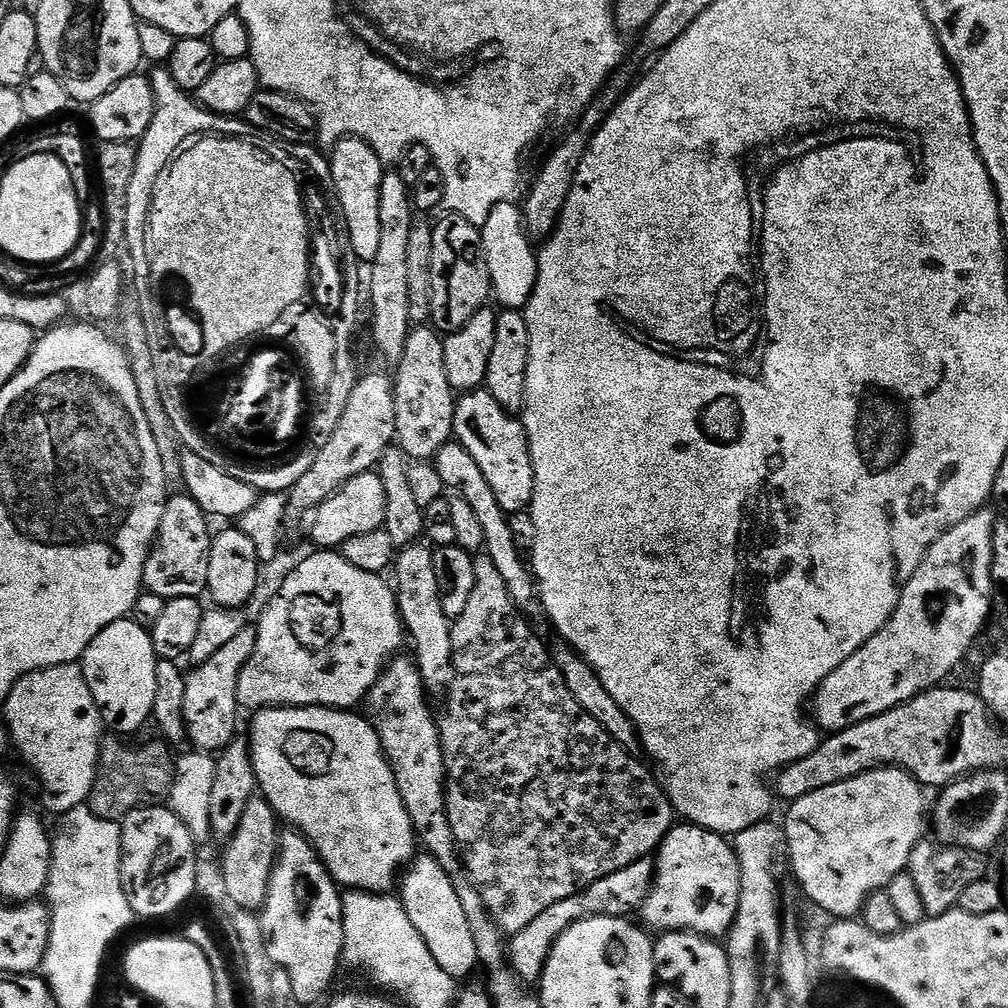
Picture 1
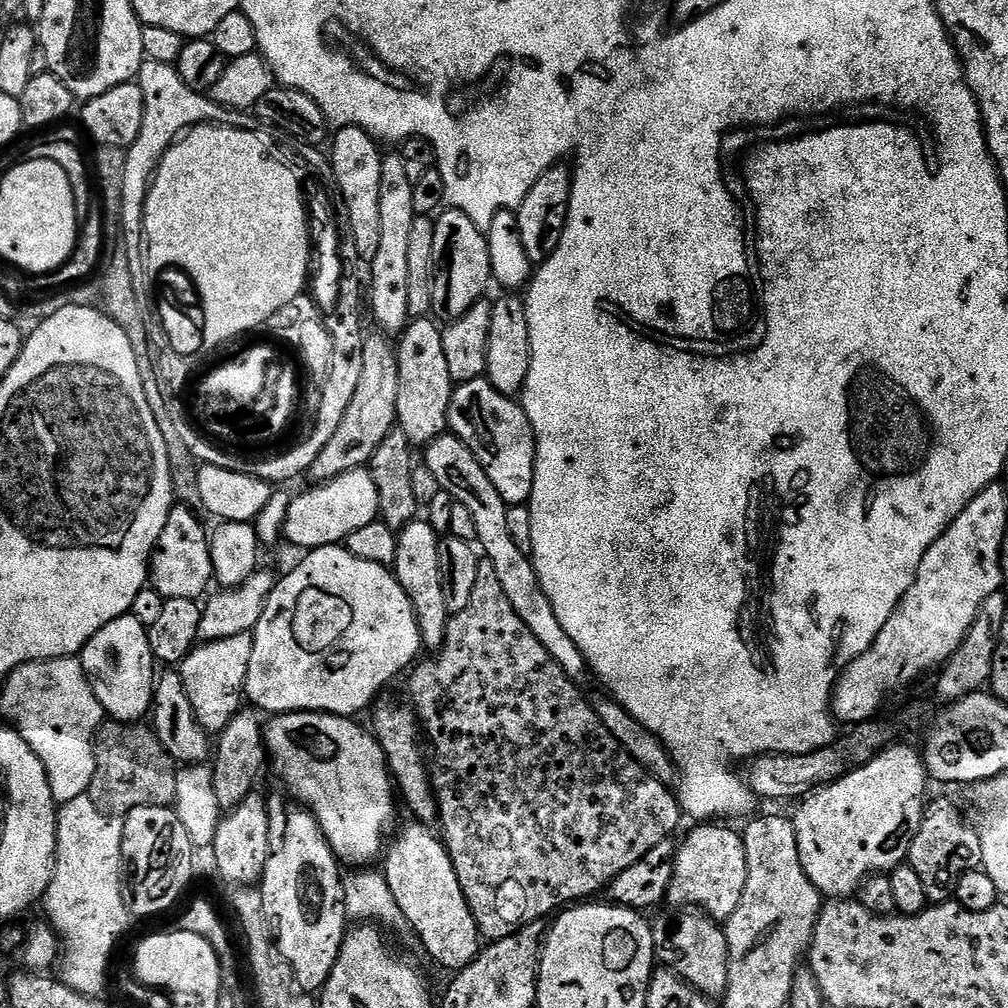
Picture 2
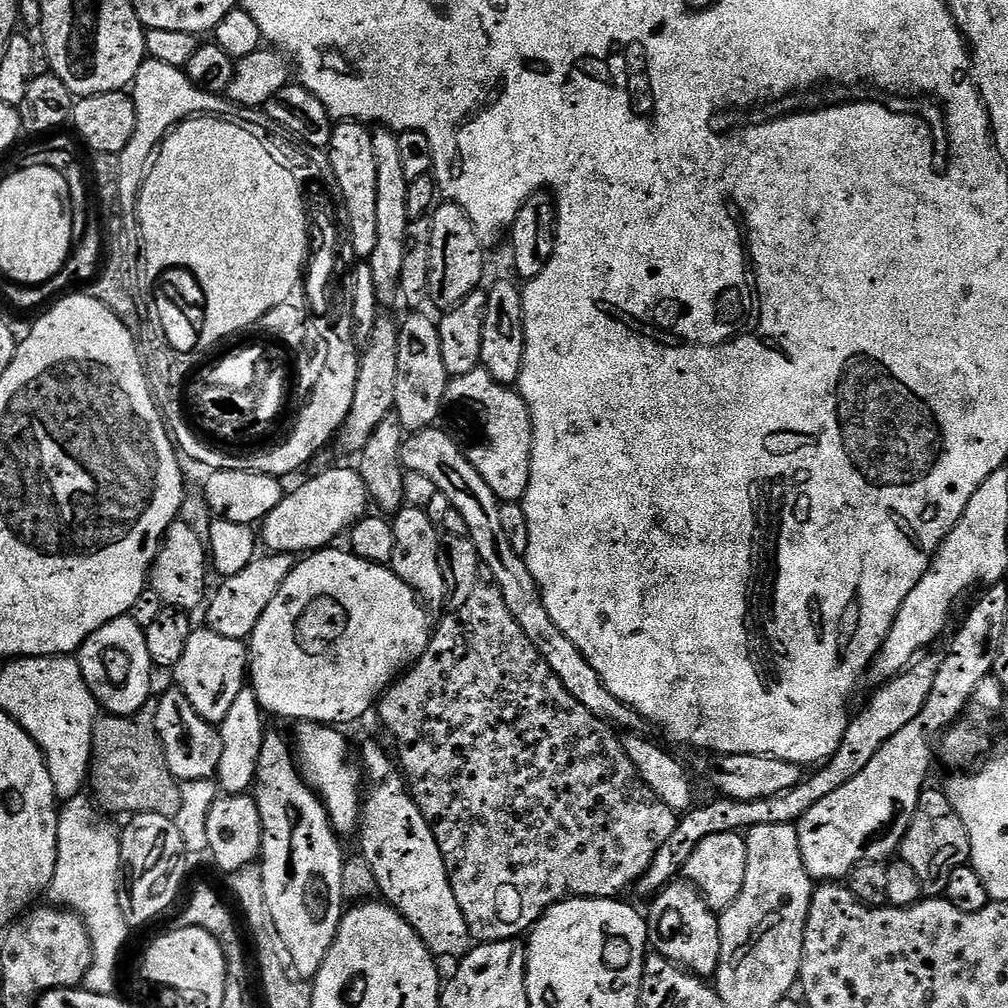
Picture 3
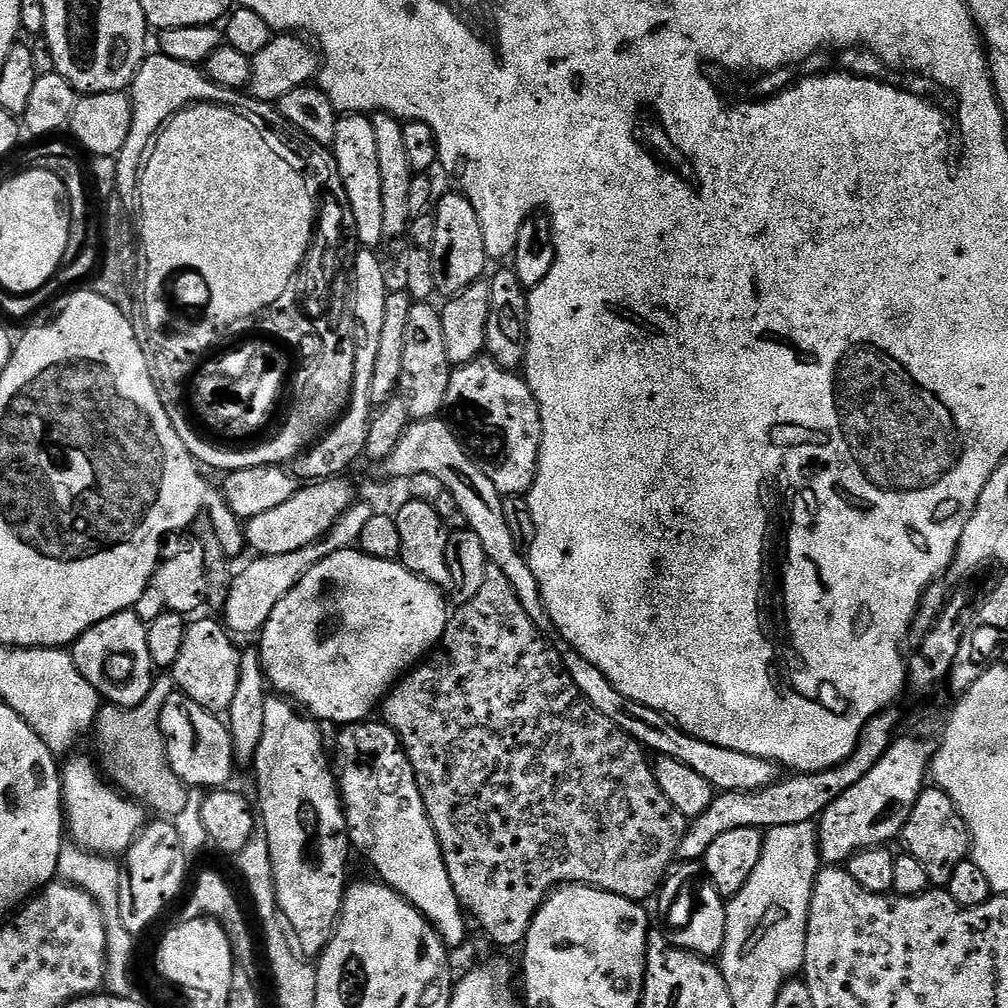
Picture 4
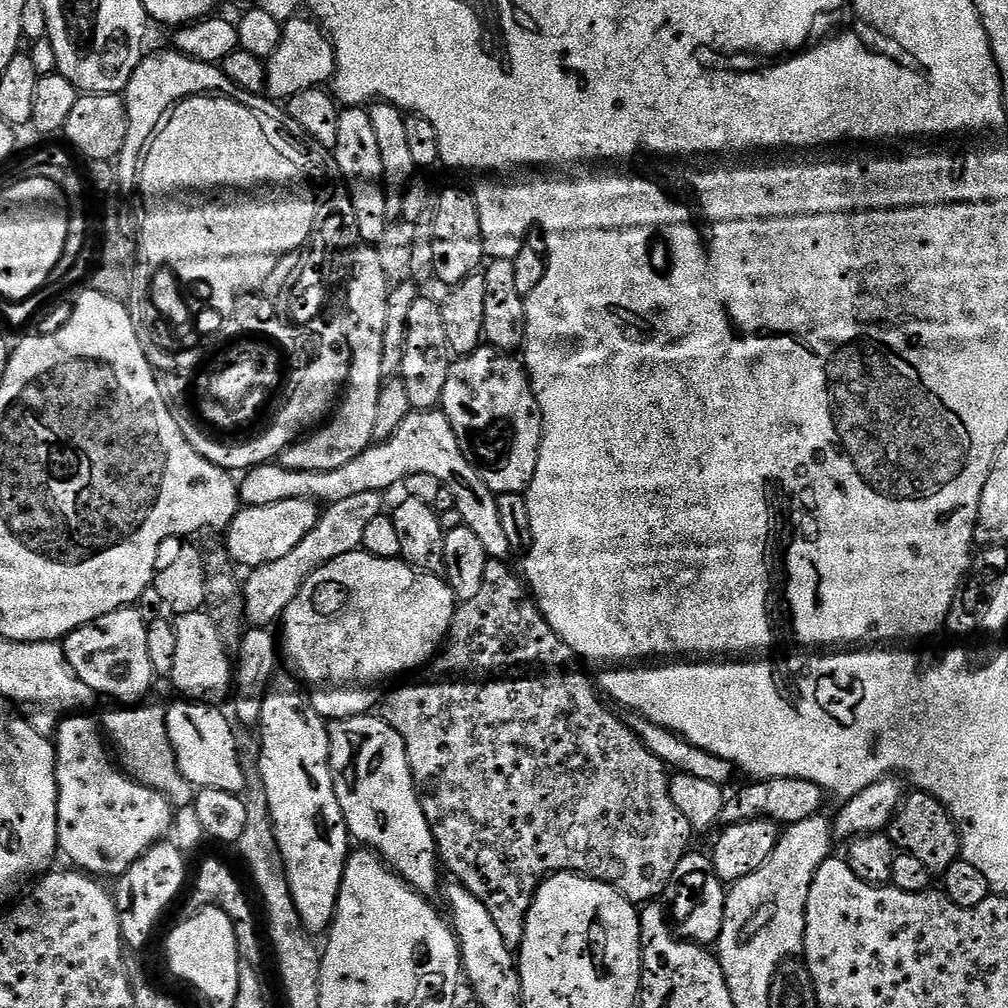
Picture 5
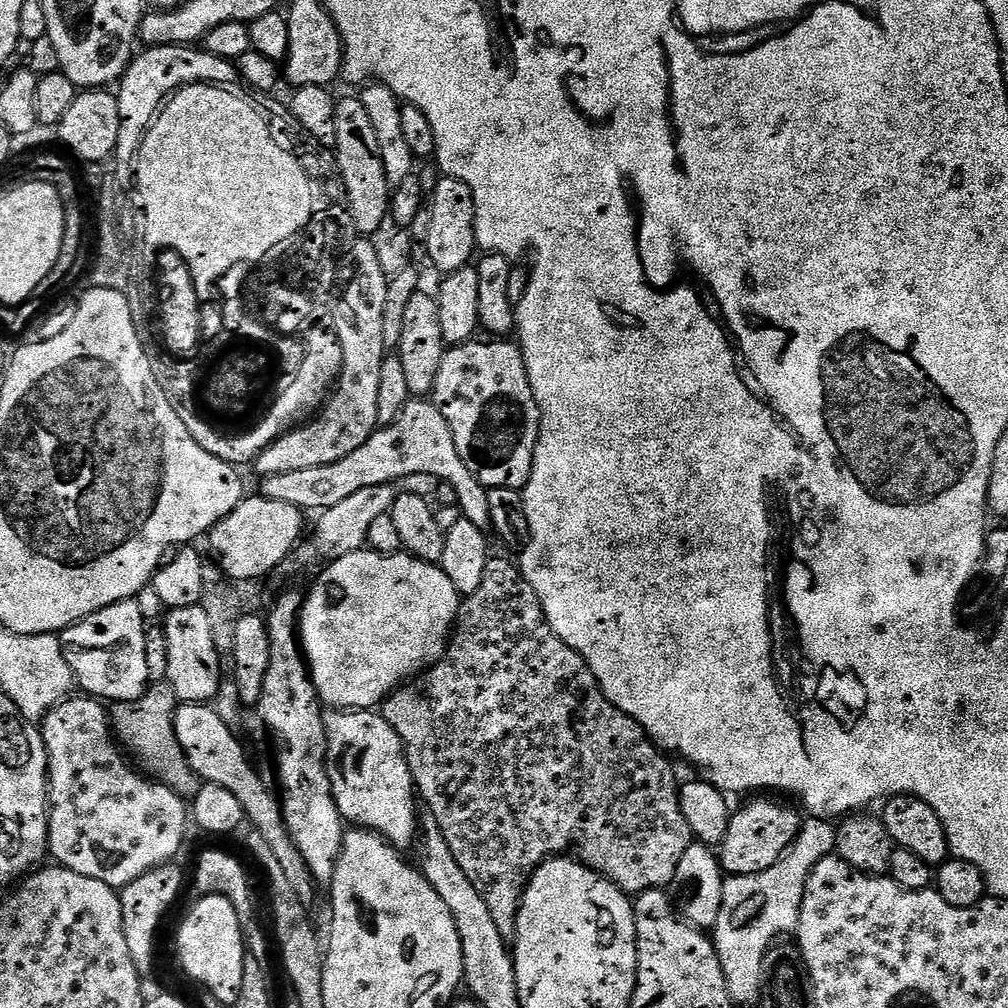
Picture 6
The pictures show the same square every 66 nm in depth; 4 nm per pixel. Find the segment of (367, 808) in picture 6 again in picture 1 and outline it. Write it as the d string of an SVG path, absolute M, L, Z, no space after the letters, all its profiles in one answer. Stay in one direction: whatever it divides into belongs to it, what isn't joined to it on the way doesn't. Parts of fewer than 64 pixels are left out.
M430 854L417 855L399 881L398 897L438 966L455 981L467 981L467 976L478 968L480 959L478 945L474 943L474 934L470 930L470 918L466 918L466 913L462 911L462 902L458 898L452 875L442 870L442 866L438 866Z

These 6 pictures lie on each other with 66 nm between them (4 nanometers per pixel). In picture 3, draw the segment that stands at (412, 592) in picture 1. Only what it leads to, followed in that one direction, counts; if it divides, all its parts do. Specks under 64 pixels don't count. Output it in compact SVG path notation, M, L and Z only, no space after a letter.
M405 506L395 513L392 520L394 530L394 558L390 565L392 573L410 590L418 593L421 601L429 609L444 608L448 595L446 594L446 574L440 561L440 546L442 532L439 532L437 521L433 520L428 508L413 508Z

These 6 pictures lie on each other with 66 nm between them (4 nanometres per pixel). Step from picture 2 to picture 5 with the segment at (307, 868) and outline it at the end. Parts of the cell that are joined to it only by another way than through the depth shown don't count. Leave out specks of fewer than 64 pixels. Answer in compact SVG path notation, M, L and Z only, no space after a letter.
M277 675L262 702L258 735L263 785L294 906L307 933L324 934L336 917L338 894L350 855L350 837L342 806L338 806L338 794L334 794L329 721L313 708L307 695L299 692L301 681L289 676Z

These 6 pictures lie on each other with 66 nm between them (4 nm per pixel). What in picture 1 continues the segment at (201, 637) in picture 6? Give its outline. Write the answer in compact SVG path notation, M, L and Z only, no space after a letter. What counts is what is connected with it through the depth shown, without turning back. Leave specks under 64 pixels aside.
M255 627L243 628L227 646L222 646L218 654L206 658L206 662L195 665L184 677L186 682L186 698L184 699L184 725L188 727L187 739L192 740L193 749L219 753L220 749L237 739L236 732L236 690L238 688L238 674L242 674L242 666L254 654L256 649Z

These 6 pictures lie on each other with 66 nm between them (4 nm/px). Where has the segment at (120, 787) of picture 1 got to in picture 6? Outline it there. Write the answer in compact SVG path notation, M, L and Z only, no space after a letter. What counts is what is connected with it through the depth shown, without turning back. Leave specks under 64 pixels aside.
M156 682L136 700L113 703L110 708L110 723L115 739L129 753L132 751L136 755L135 763L151 779L174 790L174 794L178 794L188 802L198 794L202 781L198 773L190 766L178 742L178 734L174 730L177 707L178 701L171 686L166 682Z

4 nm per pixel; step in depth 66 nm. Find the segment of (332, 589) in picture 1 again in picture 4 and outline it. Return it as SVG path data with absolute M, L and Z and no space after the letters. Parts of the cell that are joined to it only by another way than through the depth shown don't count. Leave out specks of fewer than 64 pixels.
M350 547L341 552L330 554L322 562L318 562L318 566L310 569L294 586L294 590L290 590L290 594L286 594L286 598L282 598L282 602L278 602L278 606L274 606L274 614L270 614L263 632L259 633L258 636L260 661L264 666L264 675L269 685L279 695L295 702L301 709L307 710L317 721L329 720L330 723L336 724L335 726L359 724L367 721L371 717L368 715L375 708L377 711L378 705L392 691L401 677L417 667L439 645L441 638L444 637L449 615L450 604L445 593L434 587L429 580L423 580L413 572L407 572L404 565L396 560L374 558L355 547Z

